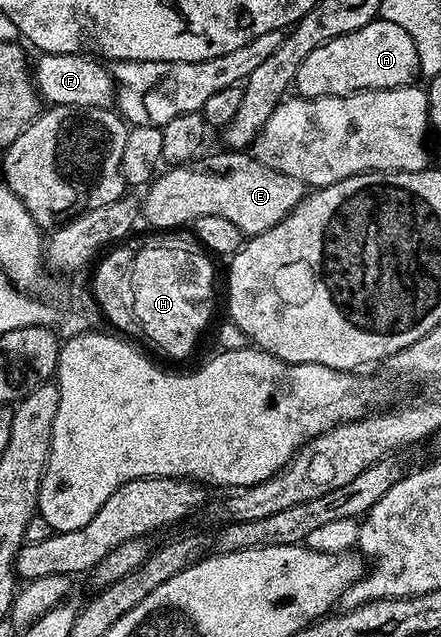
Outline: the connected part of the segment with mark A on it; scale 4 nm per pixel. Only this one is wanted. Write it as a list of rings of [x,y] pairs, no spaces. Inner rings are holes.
[[[380,17],[363,25],[363,29],[355,29],[355,33],[343,33],[343,37],[335,37],[307,53],[299,65],[299,73],[295,80],[295,91],[300,98],[314,99],[328,95],[354,95],[356,91],[382,91],[396,87],[408,87],[418,78],[421,66],[419,53],[415,49],[415,41],[405,30],[399,29],[391,21]]]

